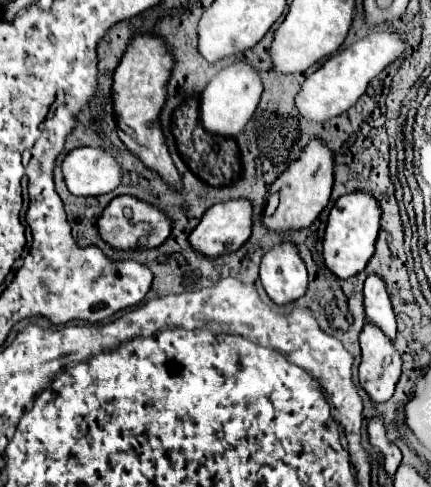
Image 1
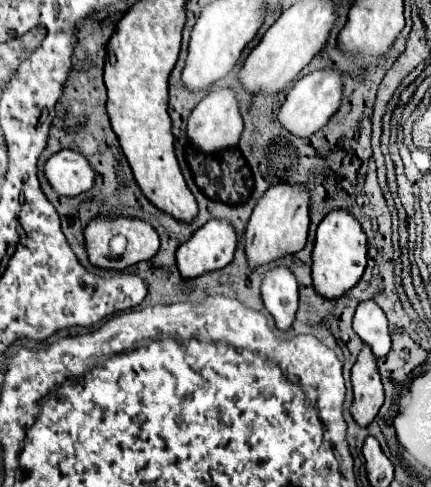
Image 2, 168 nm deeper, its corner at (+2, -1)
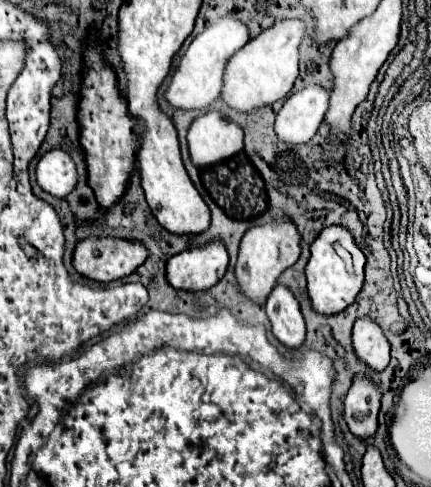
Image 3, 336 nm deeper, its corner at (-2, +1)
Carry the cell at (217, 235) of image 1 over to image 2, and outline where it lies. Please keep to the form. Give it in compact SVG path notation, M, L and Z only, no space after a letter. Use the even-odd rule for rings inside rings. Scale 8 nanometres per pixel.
M210 219L176 251L182 277L198 277L226 267L236 251L236 229L226 219Z

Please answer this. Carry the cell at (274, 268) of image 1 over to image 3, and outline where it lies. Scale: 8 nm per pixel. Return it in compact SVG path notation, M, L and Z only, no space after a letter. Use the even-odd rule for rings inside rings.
M276 285L266 299L266 313L272 323L274 337L288 349L298 349L306 339L306 325L298 301L290 289Z

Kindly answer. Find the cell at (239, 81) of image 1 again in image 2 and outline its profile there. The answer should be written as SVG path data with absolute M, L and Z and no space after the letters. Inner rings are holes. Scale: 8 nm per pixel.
M218 87L214 91L210 91L194 107L194 111L190 113L190 119L188 119L190 141L206 153L226 149L226 147L234 147L240 139L242 129L244 129L244 123L242 123L242 115L240 115L240 105L238 105L238 99L236 99L234 91L228 89L228 87Z

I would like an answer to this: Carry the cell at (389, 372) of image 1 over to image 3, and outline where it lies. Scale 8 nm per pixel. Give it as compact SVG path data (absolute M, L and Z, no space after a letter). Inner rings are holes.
M356 377L344 399L344 421L352 435L368 439L376 433L380 409L380 391L366 377Z

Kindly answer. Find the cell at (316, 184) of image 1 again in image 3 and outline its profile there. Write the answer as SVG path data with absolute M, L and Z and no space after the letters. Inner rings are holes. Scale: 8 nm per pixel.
M286 219L248 229L248 233L242 237L240 253L238 253L238 261L236 261L236 269L234 269L240 293L244 293L254 303L266 301L266 297L274 289L280 273L284 269L288 269L292 263L296 263L298 257L300 257L300 233L298 233L296 225L288 223Z

